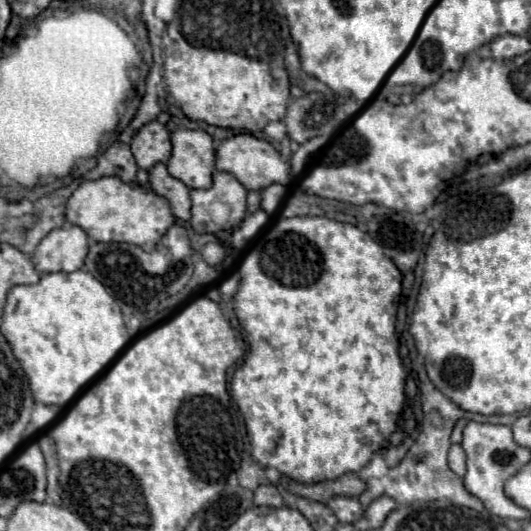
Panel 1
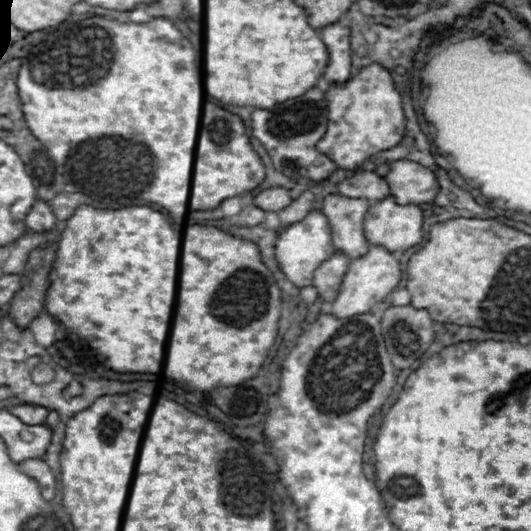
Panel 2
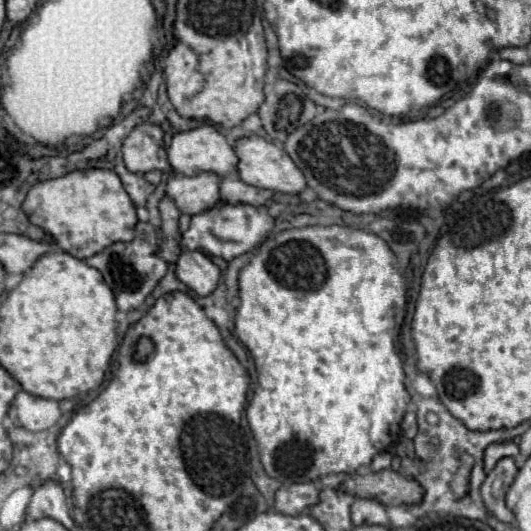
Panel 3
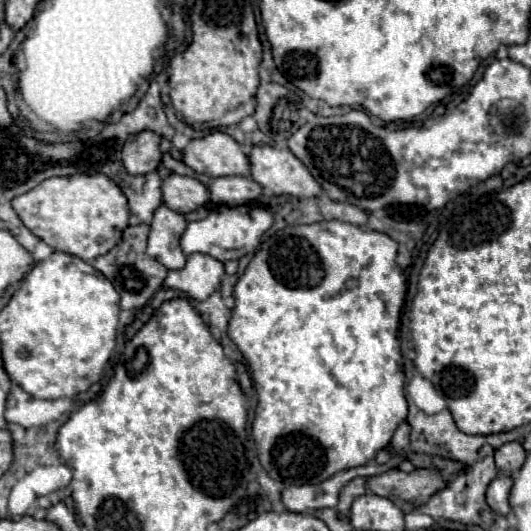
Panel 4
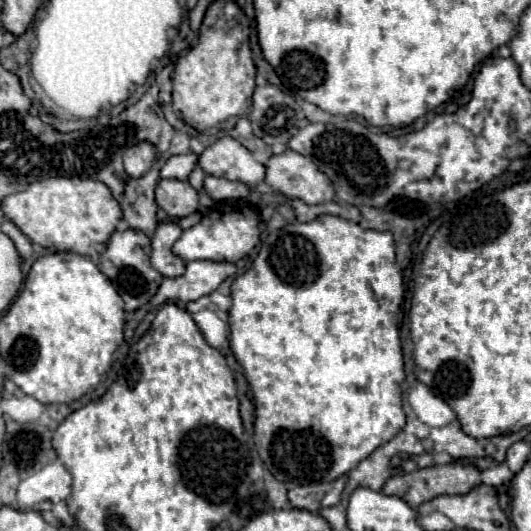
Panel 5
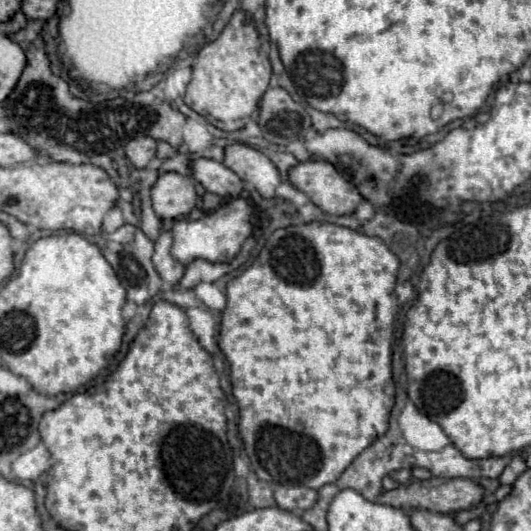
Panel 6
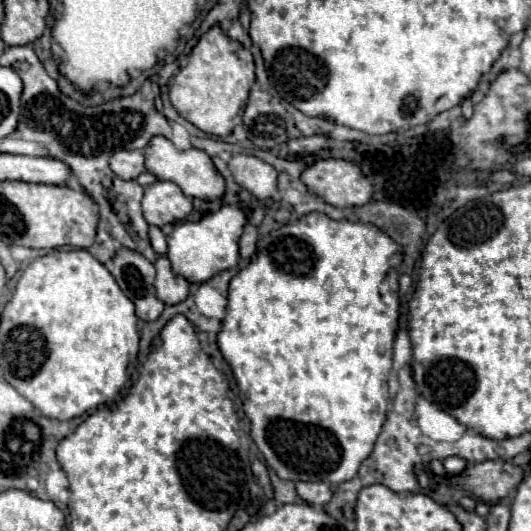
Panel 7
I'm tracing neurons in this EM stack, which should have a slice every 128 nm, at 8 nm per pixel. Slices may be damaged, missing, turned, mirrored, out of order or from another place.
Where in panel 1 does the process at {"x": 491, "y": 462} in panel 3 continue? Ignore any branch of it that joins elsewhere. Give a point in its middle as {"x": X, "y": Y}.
{"x": 457, "y": 458}

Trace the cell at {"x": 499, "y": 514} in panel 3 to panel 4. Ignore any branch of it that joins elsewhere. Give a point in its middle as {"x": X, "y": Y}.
{"x": 498, "y": 493}

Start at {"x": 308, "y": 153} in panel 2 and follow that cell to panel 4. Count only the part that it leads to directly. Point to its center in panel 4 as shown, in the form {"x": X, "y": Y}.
{"x": 136, "y": 278}

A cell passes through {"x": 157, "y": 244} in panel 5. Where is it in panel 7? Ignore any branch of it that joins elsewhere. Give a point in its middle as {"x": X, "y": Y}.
{"x": 170, "y": 289}

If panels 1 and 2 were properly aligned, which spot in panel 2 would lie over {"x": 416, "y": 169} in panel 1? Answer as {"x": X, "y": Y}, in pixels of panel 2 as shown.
{"x": 305, "y": 441}

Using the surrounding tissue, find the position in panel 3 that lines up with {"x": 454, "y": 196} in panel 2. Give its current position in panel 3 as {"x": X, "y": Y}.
{"x": 146, "y": 100}

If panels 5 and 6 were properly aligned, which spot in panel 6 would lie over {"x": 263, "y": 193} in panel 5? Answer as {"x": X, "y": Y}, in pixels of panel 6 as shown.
{"x": 269, "y": 193}

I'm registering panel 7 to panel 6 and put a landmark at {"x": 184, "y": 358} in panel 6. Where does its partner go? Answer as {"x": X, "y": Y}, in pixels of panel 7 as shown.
{"x": 192, "y": 365}

